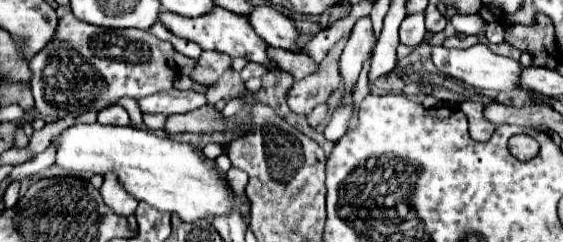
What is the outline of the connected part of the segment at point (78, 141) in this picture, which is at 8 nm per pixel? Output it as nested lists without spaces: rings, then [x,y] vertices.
[[[93,123],[93,125],[73,125],[67,131],[63,131],[59,137],[59,149],[57,149],[57,161],[55,165],[59,169],[63,169],[65,173],[117,173],[121,185],[139,201],[147,201],[151,207],[159,209],[159,211],[167,211],[167,213],[177,213],[179,219],[183,219],[185,223],[195,223],[195,221],[205,221],[207,217],[221,217],[221,215],[229,215],[229,213],[237,213],[241,217],[249,217],[251,213],[251,201],[247,197],[239,197],[227,177],[215,169],[217,163],[215,161],[205,161],[205,157],[187,143],[177,143],[169,137],[163,135],[155,135],[153,131],[143,131],[137,127],[115,127],[115,125],[101,125],[101,123]]]

